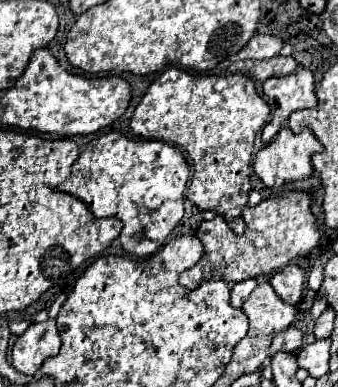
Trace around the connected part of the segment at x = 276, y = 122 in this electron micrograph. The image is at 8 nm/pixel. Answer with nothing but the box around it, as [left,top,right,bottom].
[262,67,318,143]

